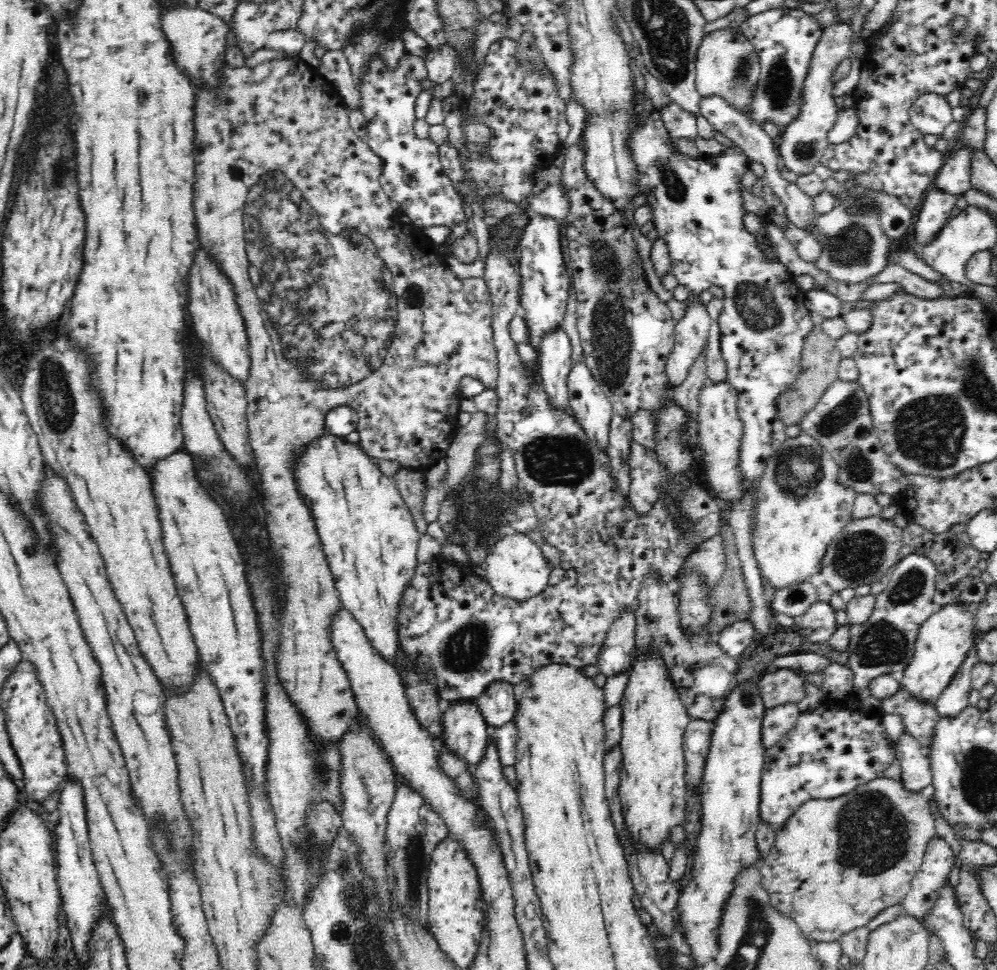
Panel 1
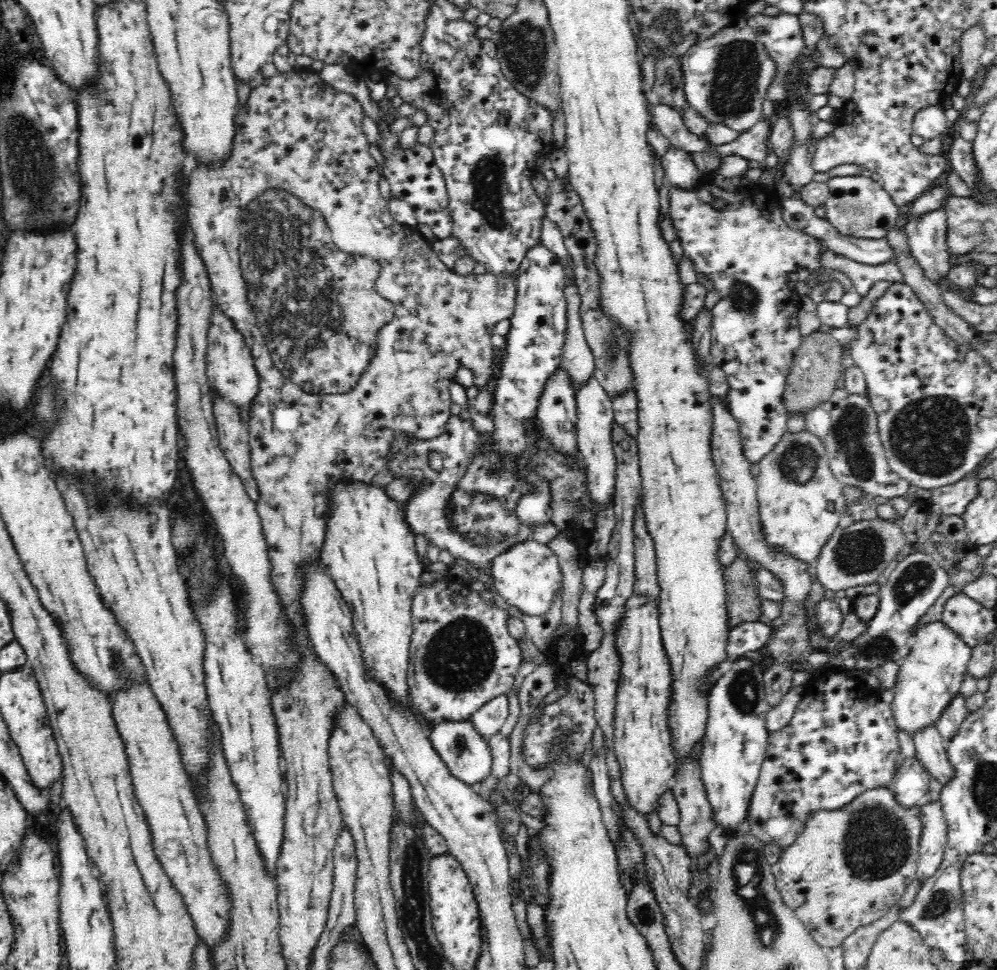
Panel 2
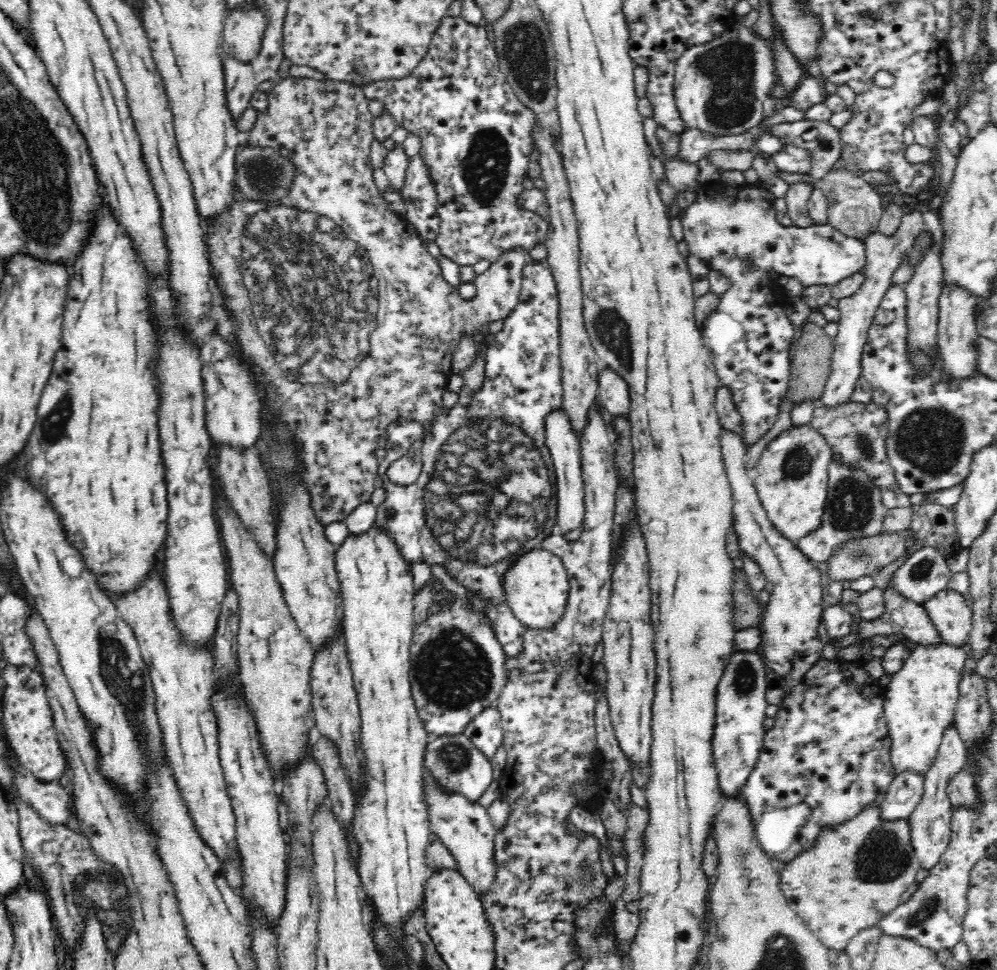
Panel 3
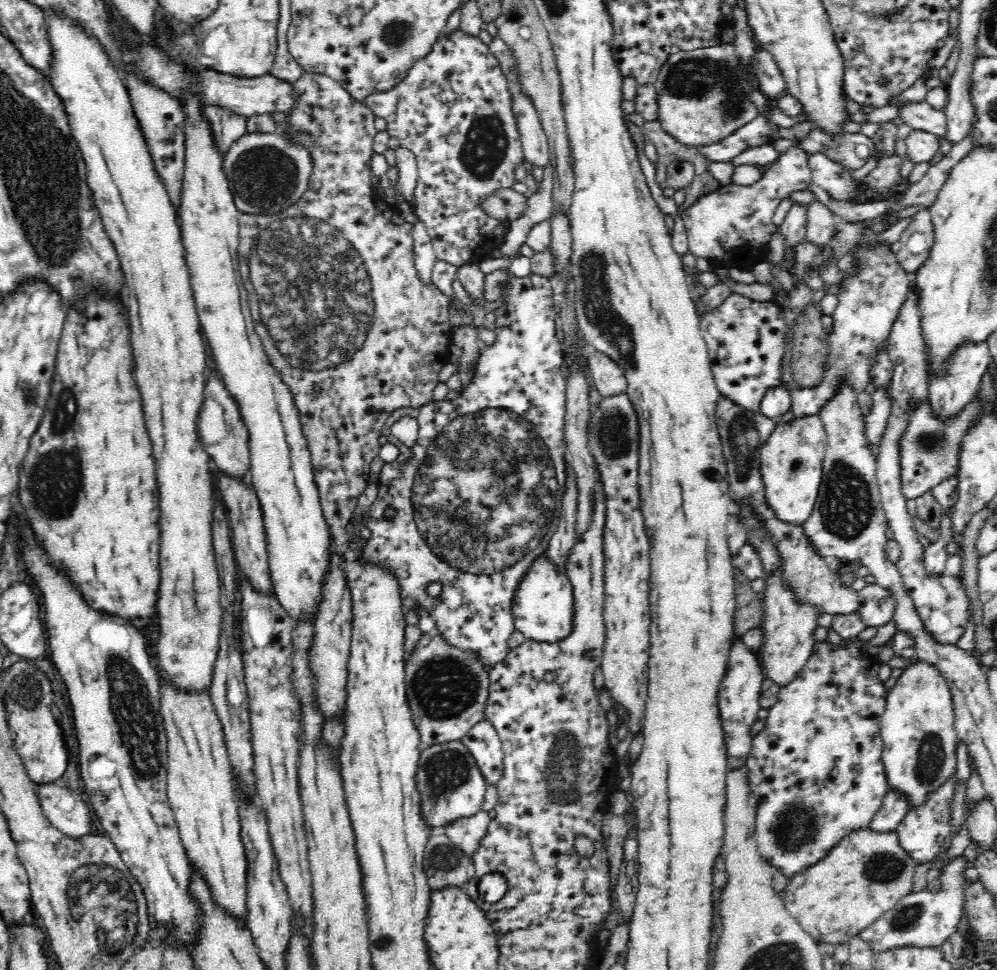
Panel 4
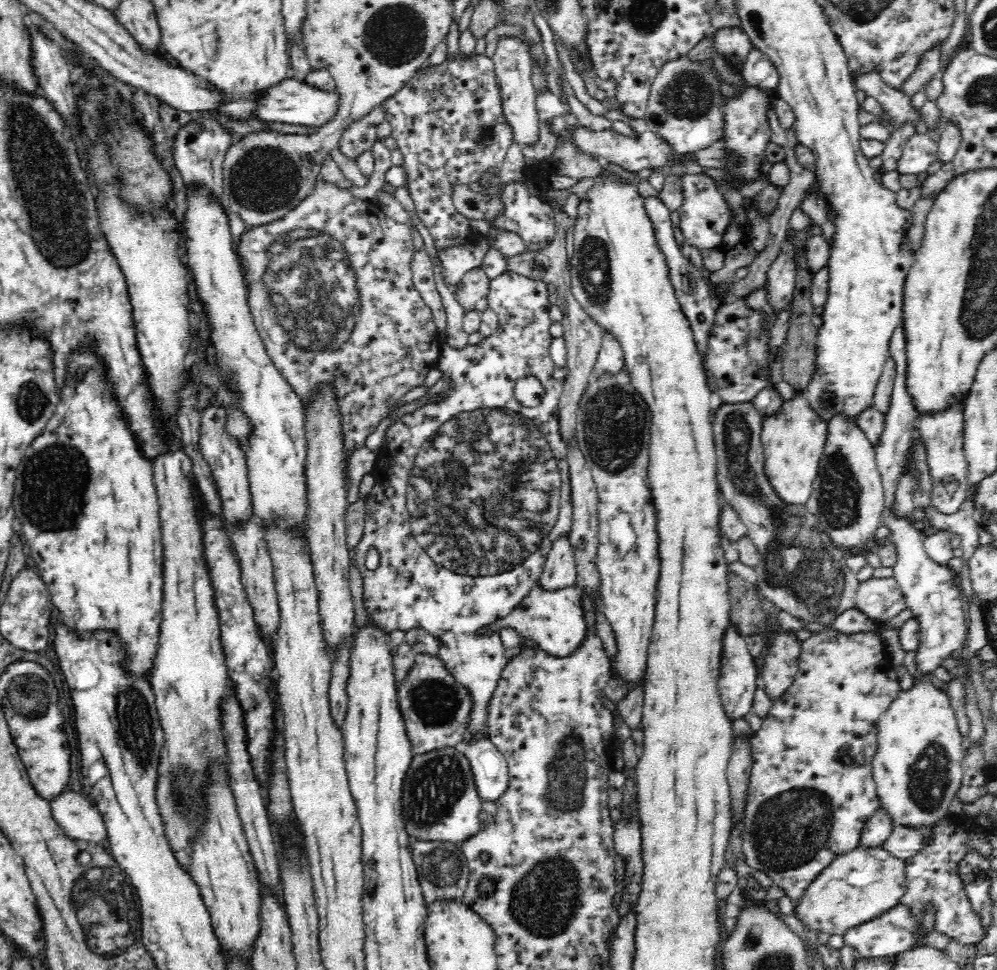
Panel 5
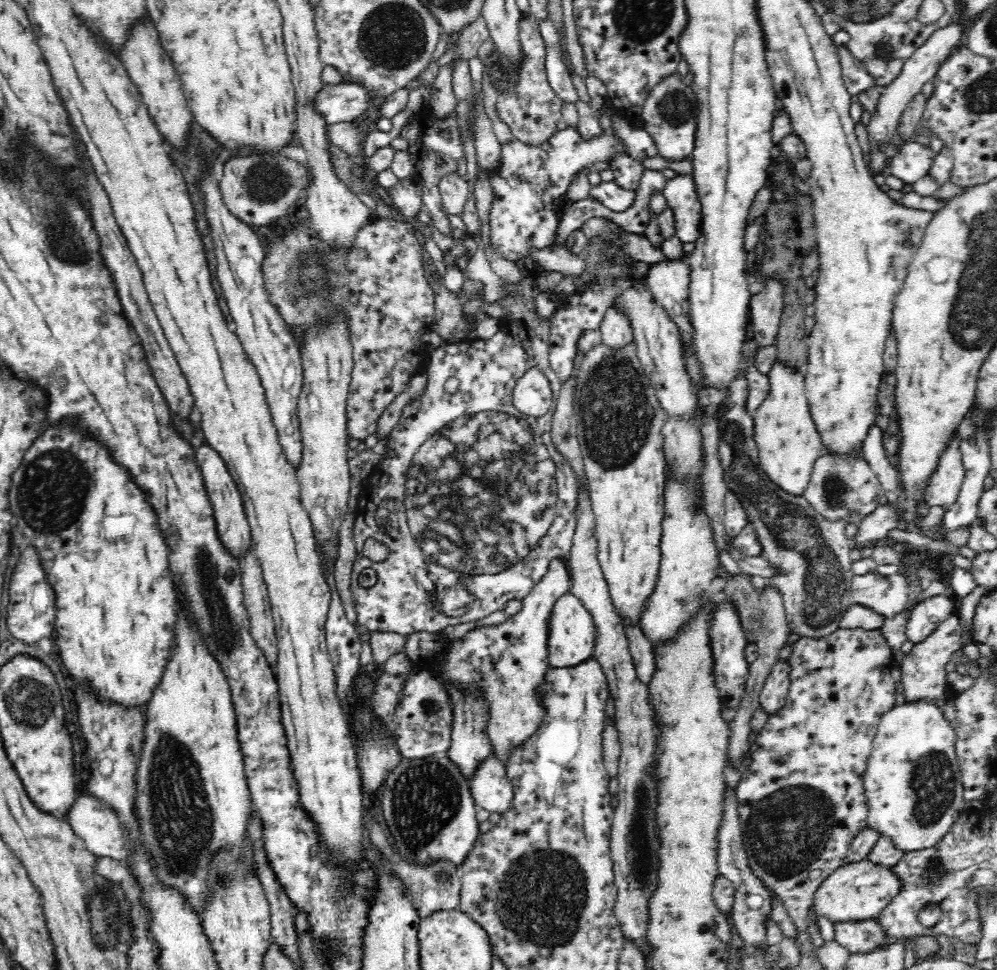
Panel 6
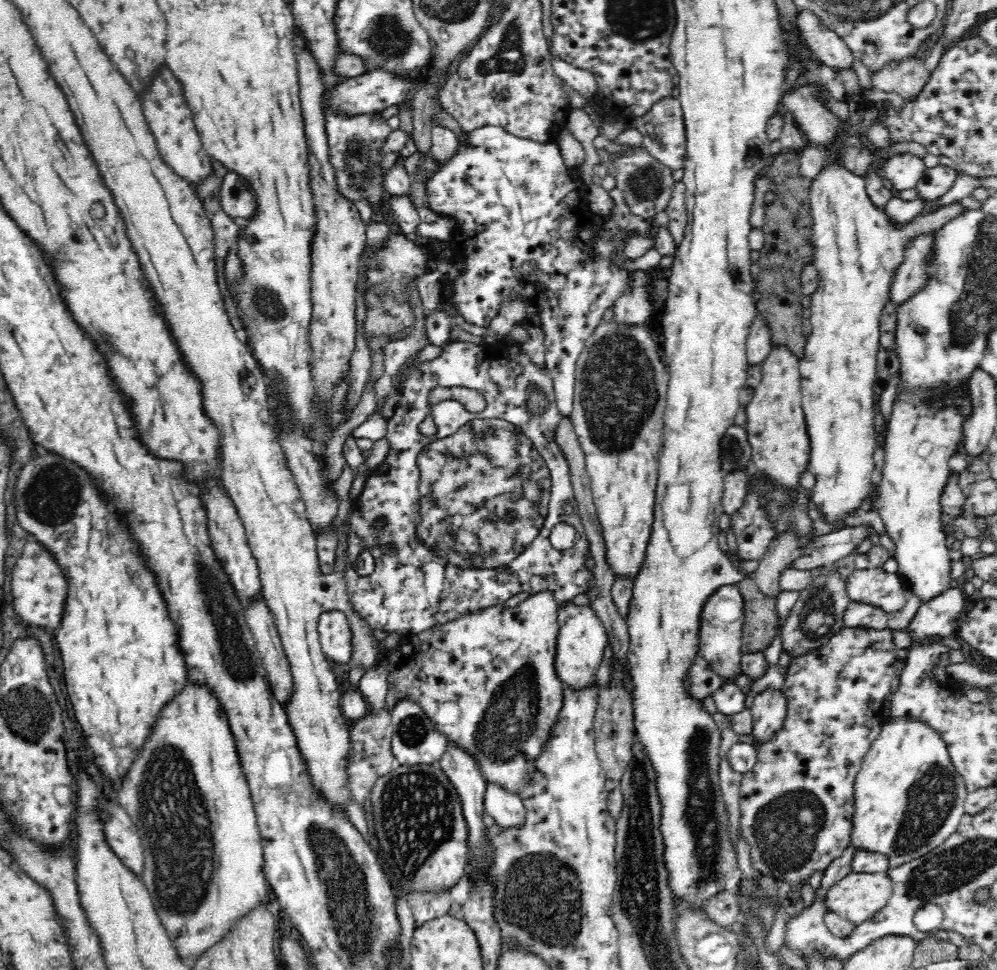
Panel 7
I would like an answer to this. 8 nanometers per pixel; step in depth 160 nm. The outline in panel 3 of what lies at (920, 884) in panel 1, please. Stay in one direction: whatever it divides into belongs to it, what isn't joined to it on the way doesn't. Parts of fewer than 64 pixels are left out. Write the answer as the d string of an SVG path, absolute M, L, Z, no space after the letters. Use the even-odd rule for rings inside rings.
M953 721L950 726L946 726L935 757L924 774L925 794L922 796L920 804L916 806L914 812L908 818L910 829L912 829L912 845L914 845L914 852L922 870L932 869L940 860L942 854L946 852L950 842L952 804L948 795L946 795L946 781L950 775L958 772L966 764L967 748L960 735L957 724Z

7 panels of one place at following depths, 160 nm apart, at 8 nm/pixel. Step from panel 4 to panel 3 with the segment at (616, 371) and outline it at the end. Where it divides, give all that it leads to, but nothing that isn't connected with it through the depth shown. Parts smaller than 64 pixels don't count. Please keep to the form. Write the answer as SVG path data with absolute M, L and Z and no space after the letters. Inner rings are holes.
M602 365L598 378L598 399L613 418L630 416L630 387L628 383L610 367Z

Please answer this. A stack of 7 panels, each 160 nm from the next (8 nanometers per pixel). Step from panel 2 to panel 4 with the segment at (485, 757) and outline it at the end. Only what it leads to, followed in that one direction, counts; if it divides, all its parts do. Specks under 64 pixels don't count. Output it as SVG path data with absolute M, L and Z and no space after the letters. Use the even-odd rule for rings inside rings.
M462 740L424 746L416 778L422 797L422 817L432 828L442 827L462 815L475 815L484 802L484 794L489 785L474 755Z

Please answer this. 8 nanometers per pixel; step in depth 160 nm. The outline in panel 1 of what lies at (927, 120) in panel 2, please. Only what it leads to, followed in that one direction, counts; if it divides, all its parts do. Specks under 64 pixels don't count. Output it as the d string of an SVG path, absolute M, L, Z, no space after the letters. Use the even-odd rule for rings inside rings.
M925 92L914 100L910 108L910 121L924 134L941 136L950 122L954 122L954 110L945 94Z

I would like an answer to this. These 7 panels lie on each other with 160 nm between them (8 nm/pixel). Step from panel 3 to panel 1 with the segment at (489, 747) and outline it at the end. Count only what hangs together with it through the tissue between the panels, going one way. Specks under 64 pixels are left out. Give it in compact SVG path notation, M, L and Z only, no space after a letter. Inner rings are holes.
M496 680L474 701L478 703L487 725L496 728L504 726L514 718L517 709L516 695L516 686L506 680Z

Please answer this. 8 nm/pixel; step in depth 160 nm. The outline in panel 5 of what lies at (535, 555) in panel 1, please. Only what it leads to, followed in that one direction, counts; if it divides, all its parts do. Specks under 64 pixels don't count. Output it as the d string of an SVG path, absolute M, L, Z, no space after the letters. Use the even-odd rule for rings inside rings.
M540 581L535 582L518 606L504 620L496 622L494 630L502 628L512 628L523 638L533 642L539 650L546 651L551 656L570 656L572 651L580 646L585 635L585 620L578 586L574 584L546 589Z

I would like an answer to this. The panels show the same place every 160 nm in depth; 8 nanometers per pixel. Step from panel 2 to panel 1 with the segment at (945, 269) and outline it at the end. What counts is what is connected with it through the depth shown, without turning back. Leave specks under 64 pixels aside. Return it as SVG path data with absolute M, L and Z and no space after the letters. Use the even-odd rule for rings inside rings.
M934 188L926 196L922 204L922 210L918 213L918 220L914 223L914 235L918 247L932 242L936 234L946 226L958 211L956 202L958 194L951 194L943 188Z

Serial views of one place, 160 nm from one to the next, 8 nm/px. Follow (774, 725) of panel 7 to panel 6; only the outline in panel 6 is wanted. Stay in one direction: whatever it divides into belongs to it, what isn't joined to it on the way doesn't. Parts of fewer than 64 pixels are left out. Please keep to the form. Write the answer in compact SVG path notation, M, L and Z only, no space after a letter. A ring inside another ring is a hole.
M778 660L772 666L759 697L760 706L767 710L767 714L776 714L786 701L791 686L790 671L790 662L786 660Z

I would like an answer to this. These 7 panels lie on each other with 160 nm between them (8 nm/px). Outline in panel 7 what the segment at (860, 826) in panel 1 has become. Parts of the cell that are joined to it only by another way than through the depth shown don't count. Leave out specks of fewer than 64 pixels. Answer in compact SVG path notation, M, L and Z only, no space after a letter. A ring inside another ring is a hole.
M850 871L828 888L823 910L843 916L855 925L862 924L882 910L893 893L893 882L888 873L868 873L866 871Z

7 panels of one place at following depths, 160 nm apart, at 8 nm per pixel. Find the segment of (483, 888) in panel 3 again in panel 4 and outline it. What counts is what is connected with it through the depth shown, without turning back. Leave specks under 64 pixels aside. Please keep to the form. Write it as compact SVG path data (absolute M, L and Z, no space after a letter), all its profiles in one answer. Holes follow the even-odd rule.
M480 809L475 815L462 815L443 827L445 835L459 852L472 859L482 846L482 838L486 836L490 821L488 811Z

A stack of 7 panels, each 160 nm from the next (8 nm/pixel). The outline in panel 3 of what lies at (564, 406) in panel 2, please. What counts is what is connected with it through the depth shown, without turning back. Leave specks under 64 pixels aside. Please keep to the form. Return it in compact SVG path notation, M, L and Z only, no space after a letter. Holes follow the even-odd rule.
M564 407L552 409L543 418L546 447L551 453L554 470L556 470L557 523L561 534L580 528L585 516L585 486L581 473L581 447L576 429L572 426L570 415Z

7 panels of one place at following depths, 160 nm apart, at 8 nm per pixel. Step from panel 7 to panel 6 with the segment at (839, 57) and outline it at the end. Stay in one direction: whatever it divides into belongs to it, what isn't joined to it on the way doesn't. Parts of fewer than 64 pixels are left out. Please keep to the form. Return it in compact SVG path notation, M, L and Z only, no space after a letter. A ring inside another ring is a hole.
M844 45L838 46L838 55L842 59L842 79L844 79L850 93L858 95L864 90L870 90L870 88L881 88L882 92L882 86L878 86L874 76L863 67L860 61L851 56L850 51Z

